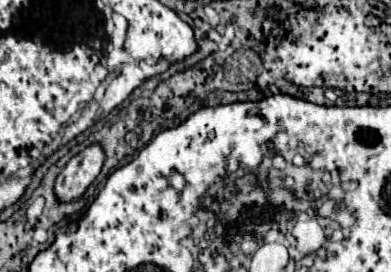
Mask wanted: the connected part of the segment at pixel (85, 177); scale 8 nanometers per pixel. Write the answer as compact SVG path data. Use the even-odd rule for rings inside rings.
M90 144L78 156L74 156L56 178L54 194L58 202L80 200L86 188L96 180L104 164L104 150L100 144Z

